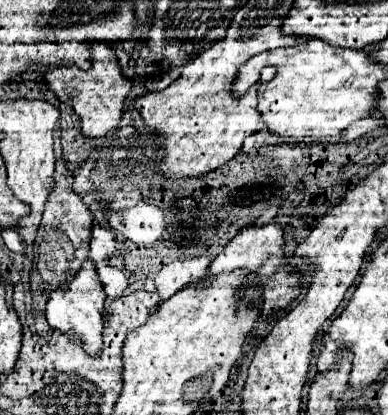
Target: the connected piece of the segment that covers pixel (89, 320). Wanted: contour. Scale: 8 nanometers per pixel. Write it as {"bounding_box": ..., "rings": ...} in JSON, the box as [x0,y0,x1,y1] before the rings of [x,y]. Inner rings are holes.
{"bounding_box":[45,260,105,356],"rings":[[[87,260],[79,274],[69,282],[65,290],[55,290],[49,296],[45,314],[47,322],[53,330],[59,330],[61,334],[67,334],[71,340],[77,340],[83,344],[83,350],[91,356],[99,356],[103,348],[103,328],[105,328],[105,292],[103,284],[99,280],[99,274],[93,270],[93,262]]]}

